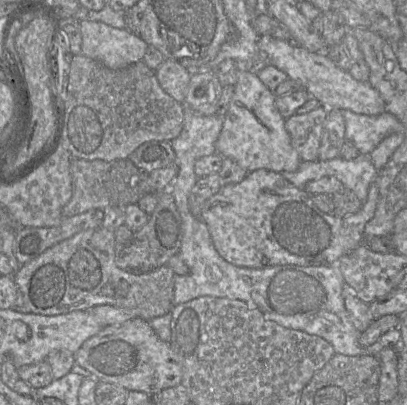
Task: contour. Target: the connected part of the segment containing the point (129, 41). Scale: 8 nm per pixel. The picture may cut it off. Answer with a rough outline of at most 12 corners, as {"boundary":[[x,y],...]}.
{"boundary":[[78,23],[82,55],[112,70],[142,61],[148,44],[126,28]]}

